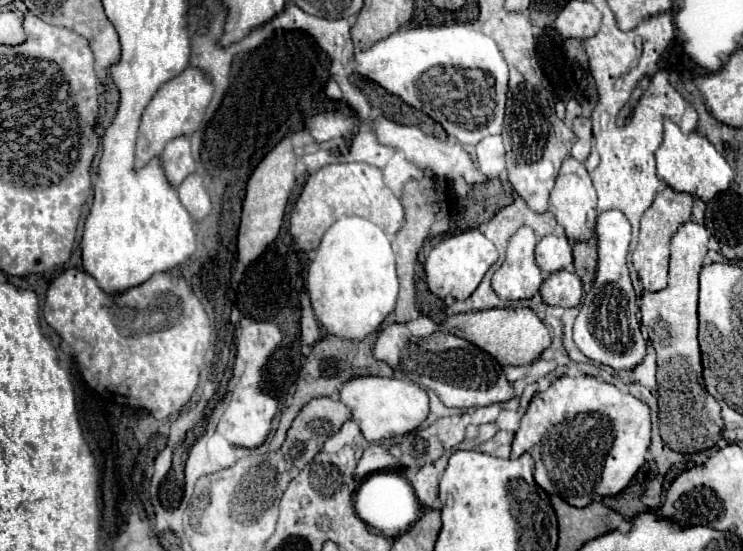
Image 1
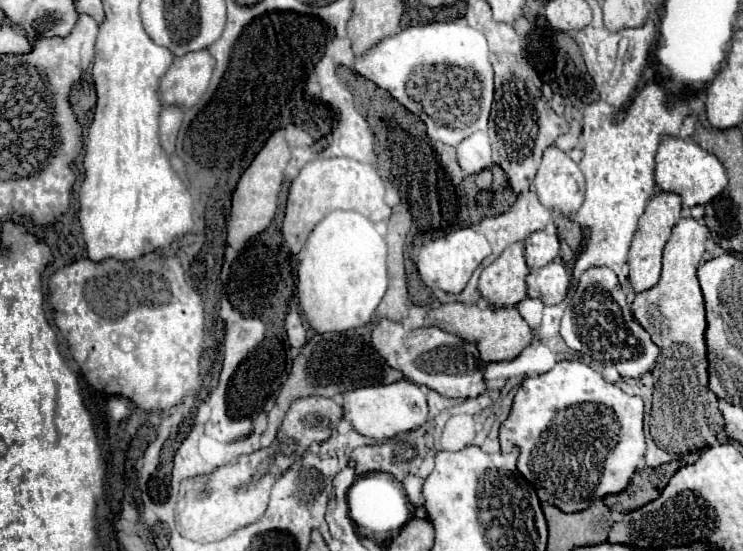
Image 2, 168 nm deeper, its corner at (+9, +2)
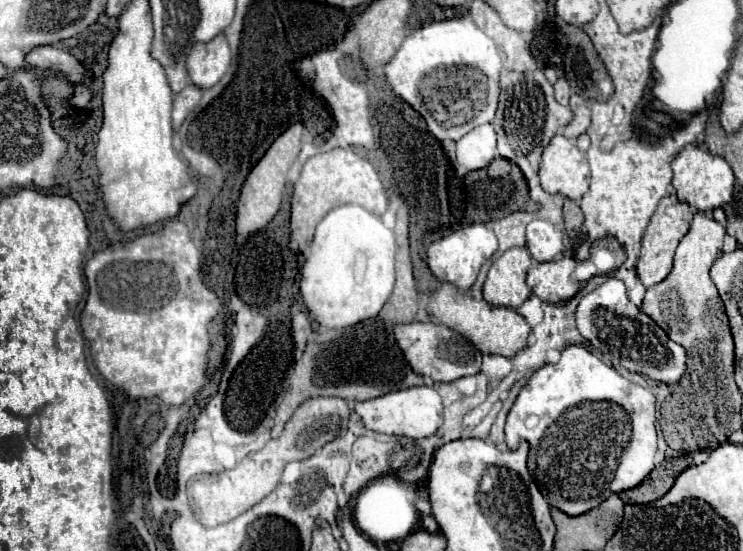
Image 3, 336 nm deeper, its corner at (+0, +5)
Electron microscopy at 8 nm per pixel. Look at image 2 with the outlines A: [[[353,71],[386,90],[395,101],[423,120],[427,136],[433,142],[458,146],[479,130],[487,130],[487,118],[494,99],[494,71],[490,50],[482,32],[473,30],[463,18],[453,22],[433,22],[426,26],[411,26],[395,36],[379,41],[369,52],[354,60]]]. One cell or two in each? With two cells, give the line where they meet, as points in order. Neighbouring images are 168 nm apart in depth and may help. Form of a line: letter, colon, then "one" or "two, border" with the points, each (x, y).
A: one

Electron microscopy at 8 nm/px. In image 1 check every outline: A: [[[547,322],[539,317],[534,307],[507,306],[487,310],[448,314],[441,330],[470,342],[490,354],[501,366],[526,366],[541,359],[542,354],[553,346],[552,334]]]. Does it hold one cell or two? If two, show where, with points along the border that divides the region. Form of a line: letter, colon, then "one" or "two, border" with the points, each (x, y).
A: one

